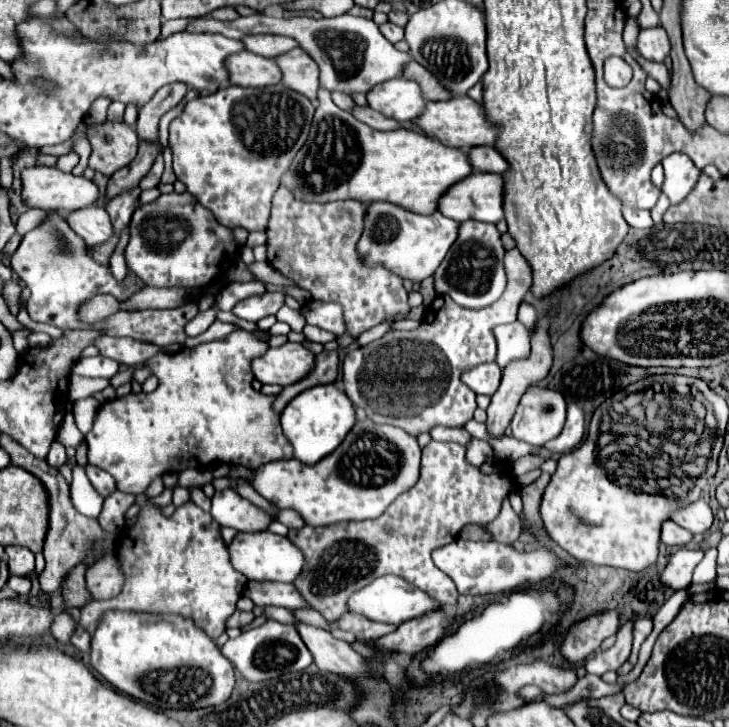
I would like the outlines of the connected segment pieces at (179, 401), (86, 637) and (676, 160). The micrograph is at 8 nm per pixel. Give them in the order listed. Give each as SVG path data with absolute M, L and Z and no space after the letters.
M239 330L223 340L205 342L187 352L179 350L153 356L147 364L159 378L159 388L151 394L127 394L101 406L91 432L85 436L89 444L89 464L109 472L117 482L117 490L137 496L165 472L181 472L195 462L203 466L213 462L235 462L257 468L261 462L293 458L293 448L279 424L279 412L273 410L277 396L265 396L255 392L252 386L255 376L251 372L251 360L263 356L267 348L267 342L255 340L247 330Z
M77 626L75 634L73 634L73 638L71 638L71 644L73 644L75 648L79 648L81 652L89 652L89 648L91 648L91 634Z
M681 152L669 154L661 164L665 168L663 192L669 196L671 204L683 202L687 194L697 186L701 170L691 162L687 154Z

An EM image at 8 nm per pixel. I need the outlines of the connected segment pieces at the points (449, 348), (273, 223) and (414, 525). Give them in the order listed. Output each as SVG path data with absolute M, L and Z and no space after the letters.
M517 248L507 250L507 256L509 256L509 282L503 296L495 304L481 310L467 310L455 304L449 296L439 296L439 312L429 310L429 314L415 330L387 332L383 338L367 346L361 346L357 350L351 350L345 356L343 360L345 394L353 400L355 406L361 406L375 424L399 426L409 436L417 438L419 434L429 432L435 426L463 426L467 420L473 418L473 412L477 408L475 392L471 392L471 388L467 388L461 382L461 374L475 368L477 364L495 360L497 348L495 348L495 336L491 328L495 328L497 324L517 320L517 308L523 296L529 292L531 280L533 280L531 266Z
M279 188L273 196L273 208L271 208L271 218L267 226L267 260L273 268L277 268L281 274L289 276L291 280L297 282L299 288L311 292L315 300L321 302L335 302L341 304L343 308L343 320L345 320L345 330L353 338L363 334L365 330L387 322L397 316L407 316L409 314L409 302L407 302L407 290L403 288L403 280L395 274L387 272L385 268L367 268L361 264L355 244L359 240L359 232L363 230L363 216L365 216L367 206L359 202L327 202L327 204L307 204L301 200L295 200L291 192L285 188Z
M431 442L423 448L421 458L421 476L413 488L395 498L395 502L375 520L361 522L337 522L331 526L303 526L301 530L289 530L287 538L303 552L303 568L295 578L293 586L299 590L303 600L317 610L329 624L335 624L343 614L349 612L349 596L363 586L371 584L383 574L397 574L427 592L433 600L439 600L443 606L451 608L457 604L457 588L439 568L433 566L431 552L445 544L451 544L463 526L467 524L489 524L497 518L501 502L511 490L511 480L505 474L481 474L479 468L465 462L465 448L453 442Z

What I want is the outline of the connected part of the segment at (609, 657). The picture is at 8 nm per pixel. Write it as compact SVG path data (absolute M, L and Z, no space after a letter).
M627 620L621 628L619 628L619 638L615 642L613 648L609 648L607 652L601 654L593 654L591 658L587 658L585 668L589 674L597 674L601 676L607 670L615 670L621 662L619 660L627 660L627 652L631 650L631 642L633 642L633 620Z

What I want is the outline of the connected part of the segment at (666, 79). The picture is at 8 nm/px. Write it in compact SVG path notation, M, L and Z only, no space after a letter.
M633 54L635 58L637 58L637 62L641 62L641 66L645 68L645 72L651 76L651 78L655 78L665 90L669 90L671 88L671 76L669 76L669 72L667 72L667 68L665 68L665 64L655 64L655 62L647 62L647 60L643 60L643 58L639 58L637 54Z

